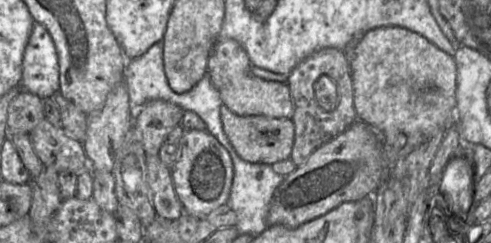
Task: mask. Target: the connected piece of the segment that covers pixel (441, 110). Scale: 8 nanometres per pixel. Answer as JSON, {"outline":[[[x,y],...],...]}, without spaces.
{"outline":[[[379,27],[372,29],[366,32],[356,45],[353,56],[349,60],[349,65],[351,69],[353,85],[354,109],[357,119],[368,124],[377,132],[379,132],[382,137],[382,142],[385,141],[385,133],[387,130],[398,130],[402,132],[407,138],[406,144],[402,149],[402,155],[408,155],[425,141],[427,141],[432,135],[435,135],[439,130],[443,128],[447,129],[454,123],[456,115],[457,78],[457,67],[454,58],[440,50],[437,46],[435,46],[423,36],[401,27]]]}

